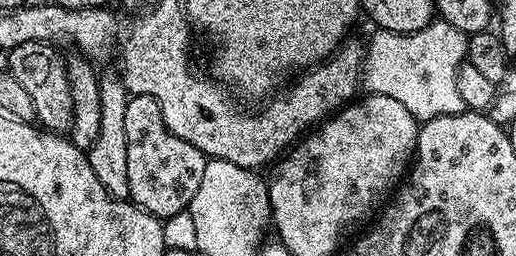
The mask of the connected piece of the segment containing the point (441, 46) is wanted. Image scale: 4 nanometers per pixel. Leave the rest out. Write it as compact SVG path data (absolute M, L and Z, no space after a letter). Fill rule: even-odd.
M441 20L429 22L420 32L410 34L410 74L406 70L398 74L398 100L419 123L467 109L458 87L458 70L466 61L466 39L467 35Z

